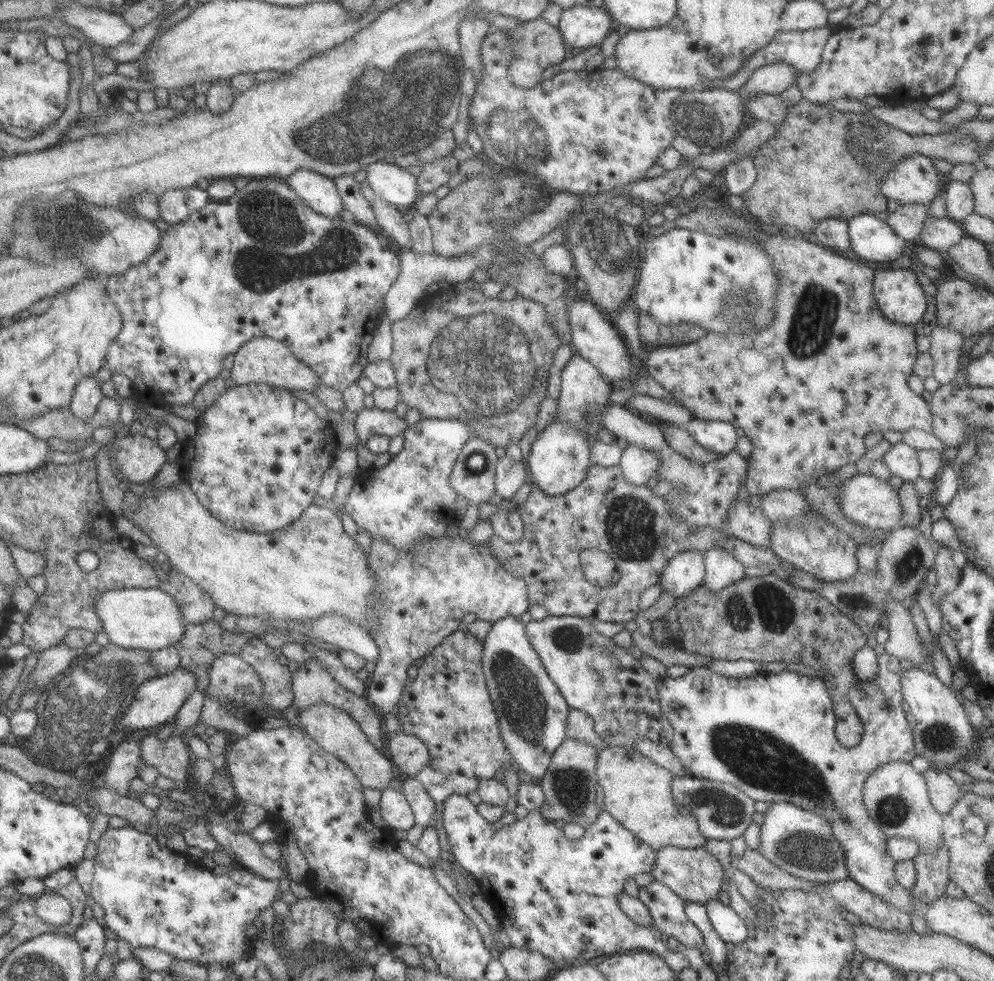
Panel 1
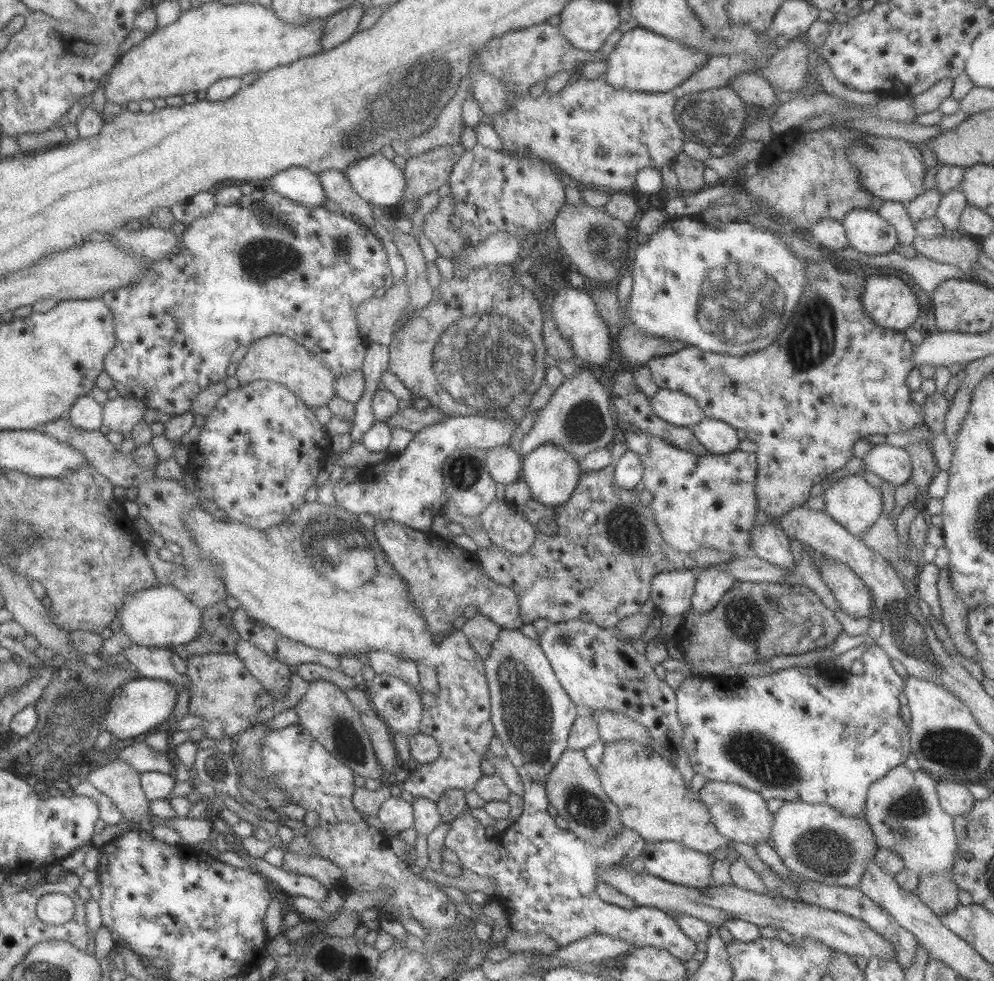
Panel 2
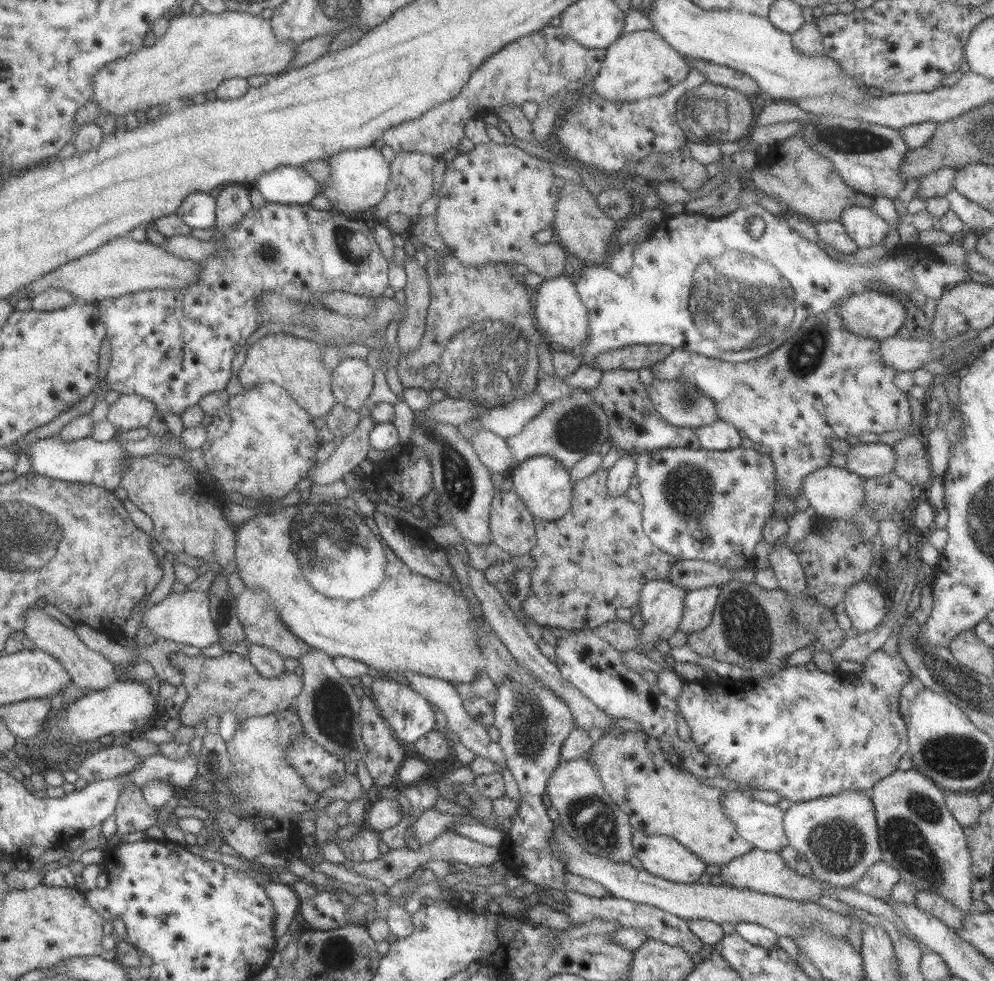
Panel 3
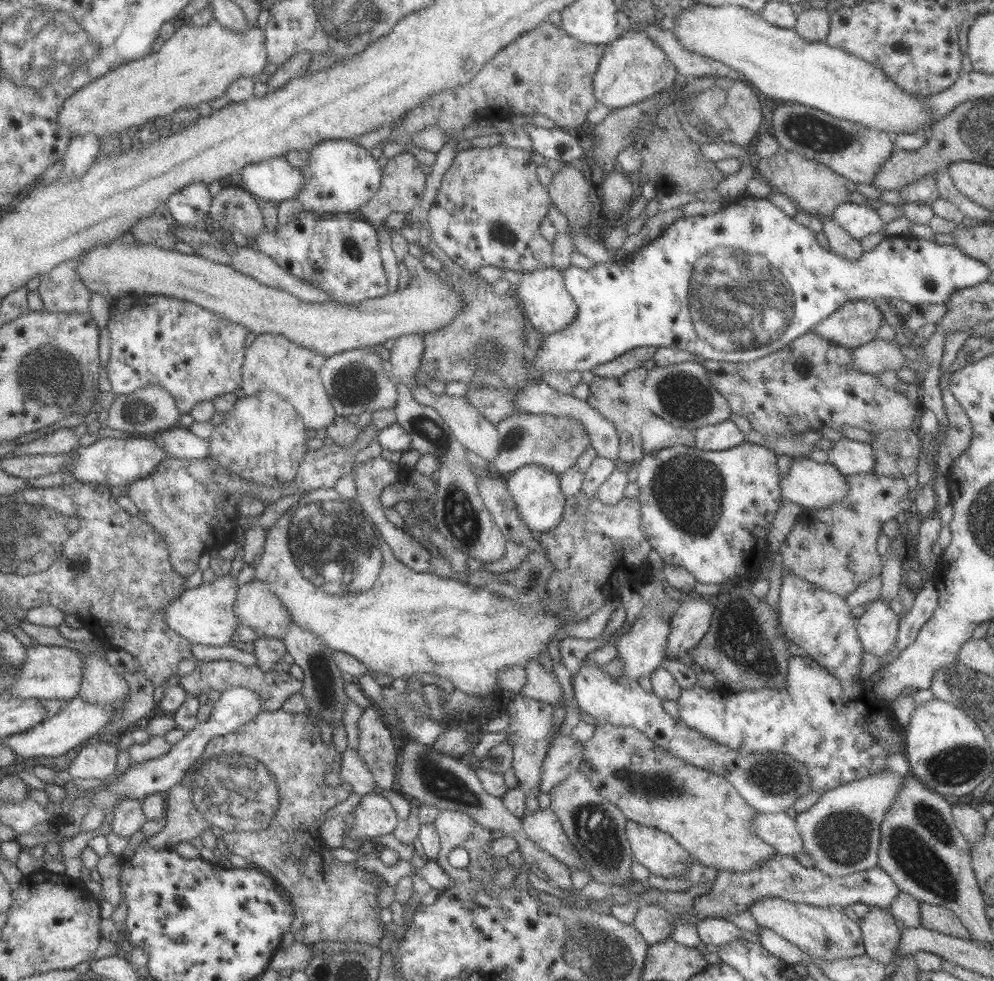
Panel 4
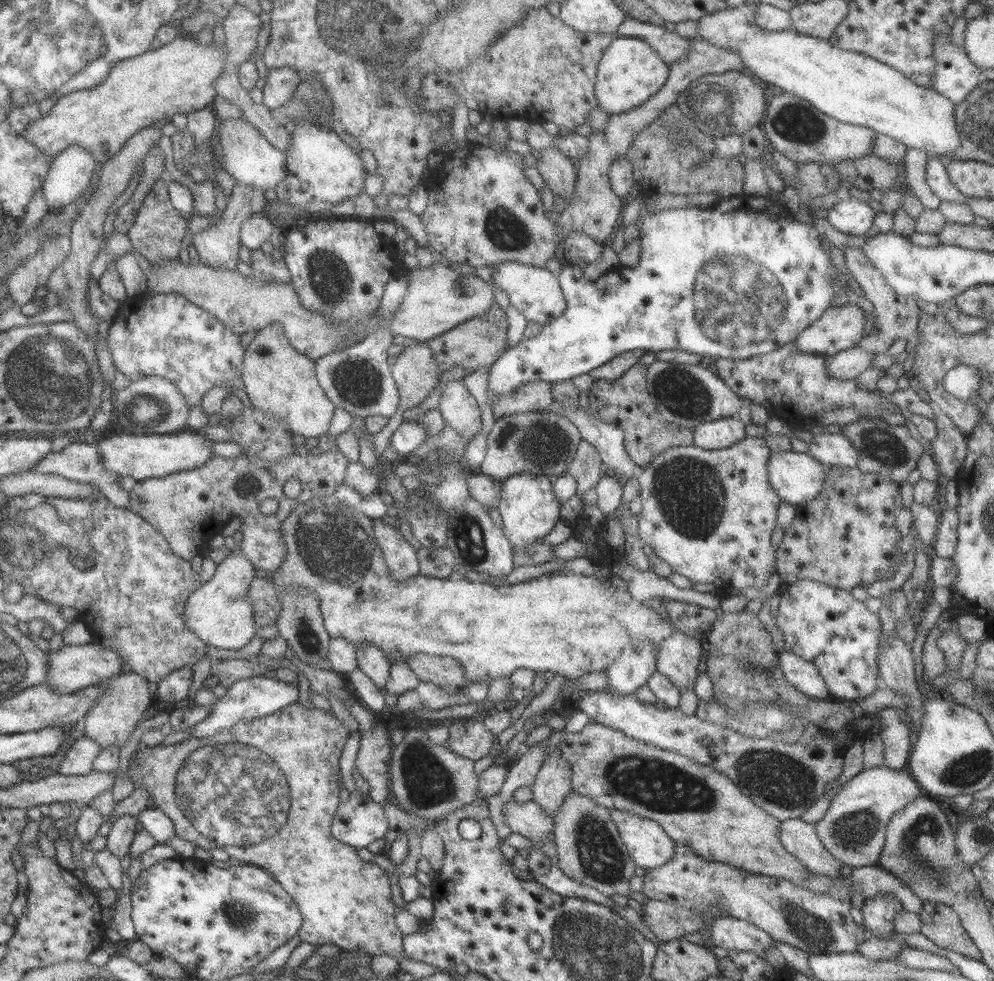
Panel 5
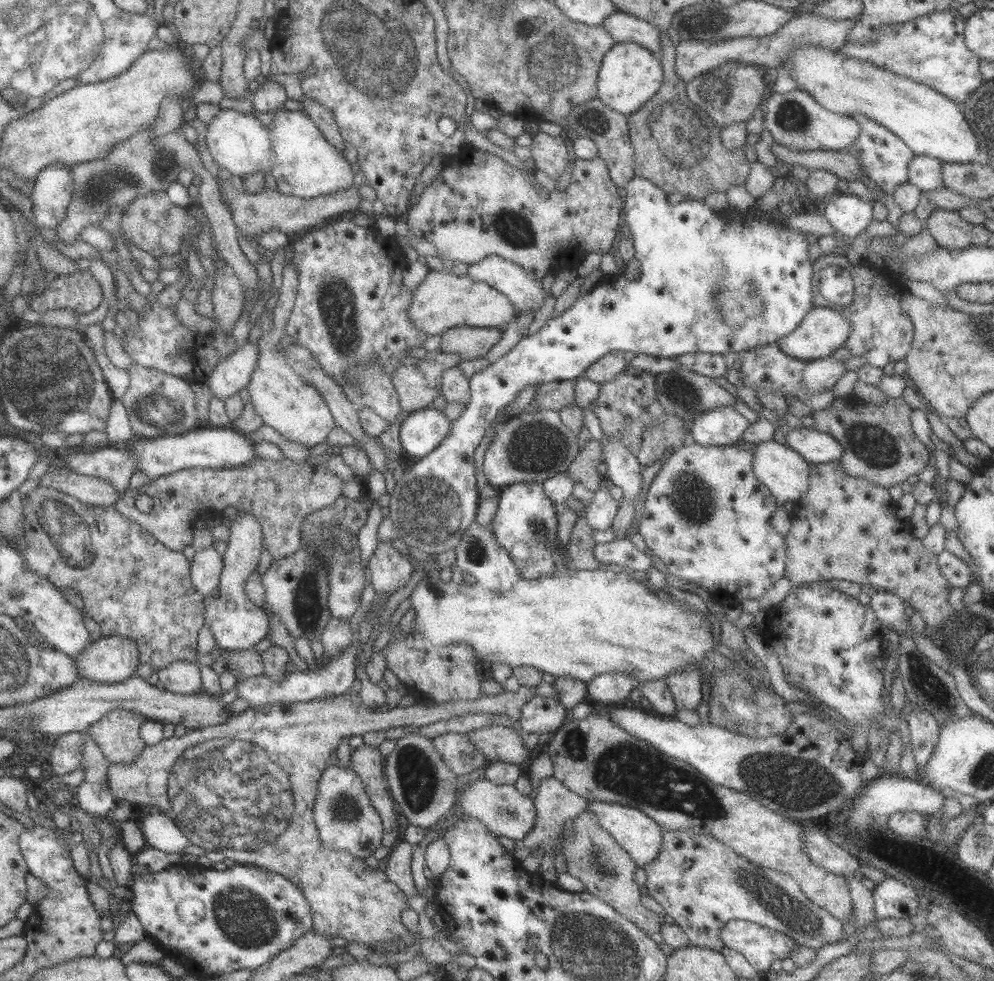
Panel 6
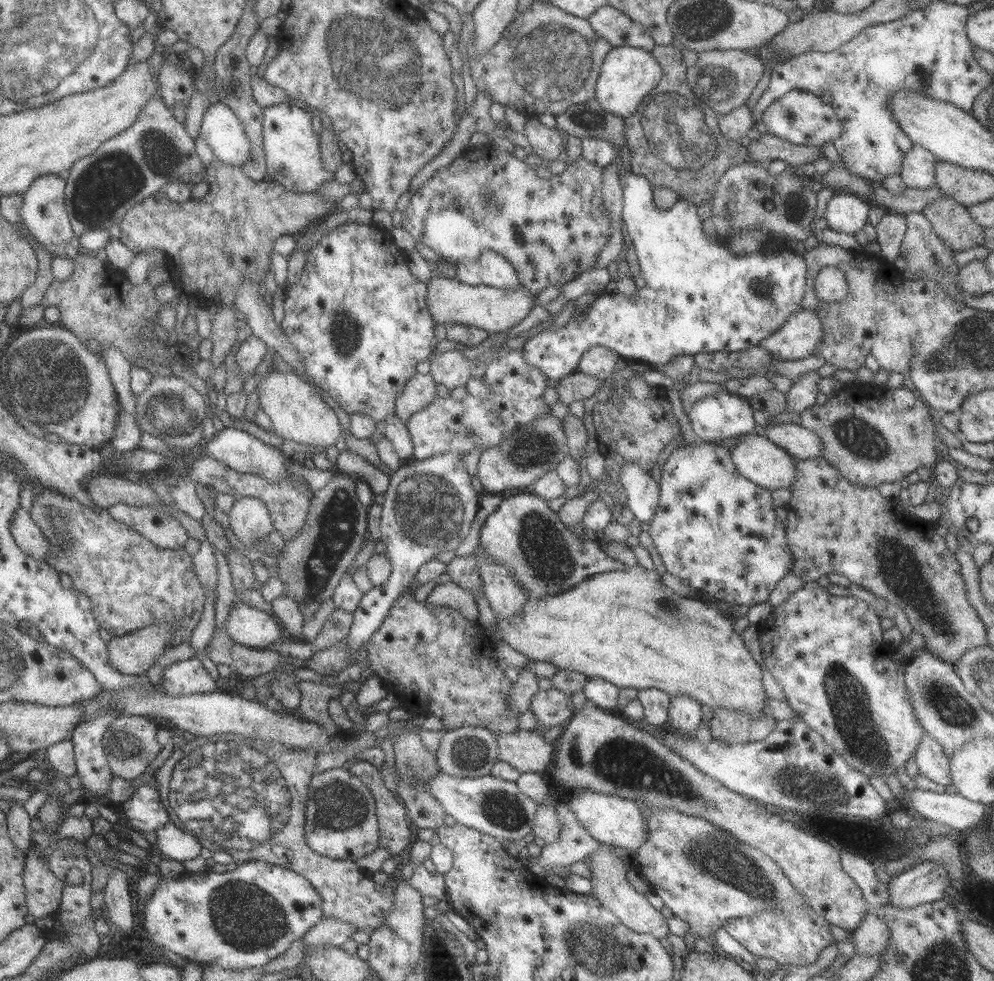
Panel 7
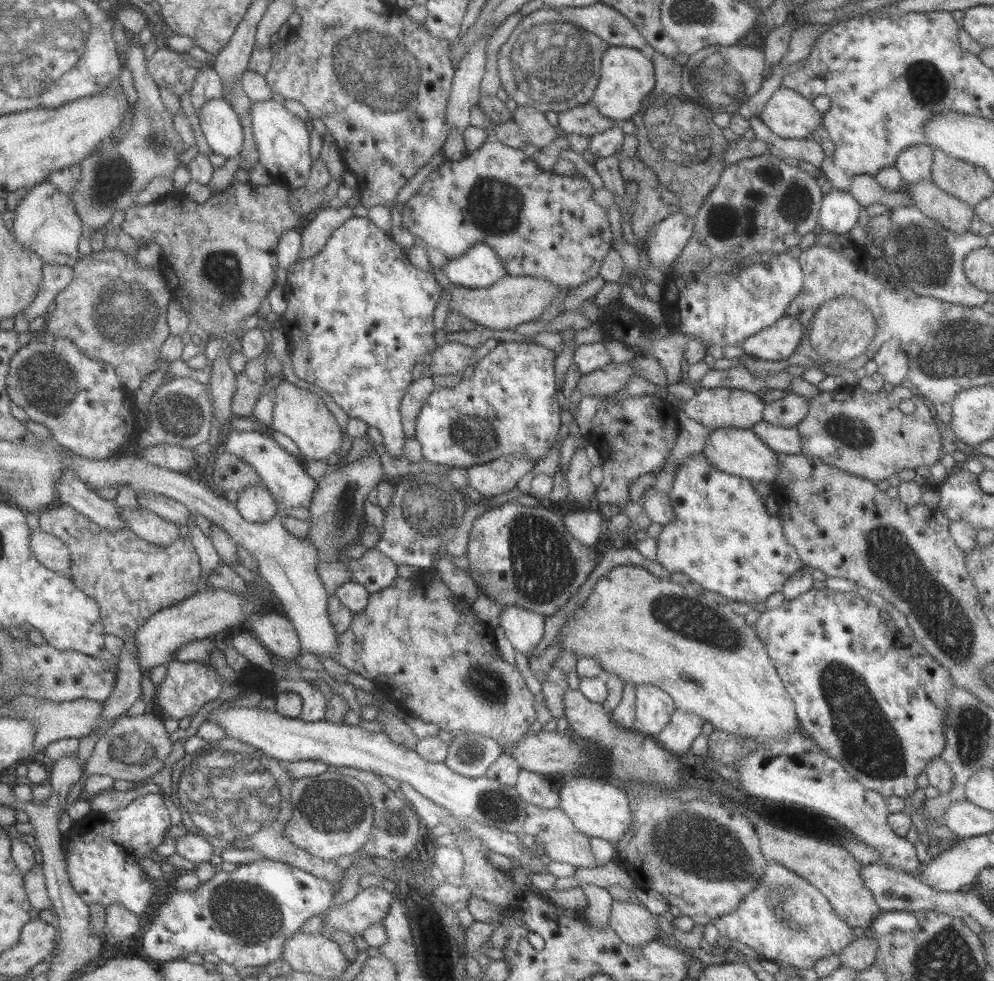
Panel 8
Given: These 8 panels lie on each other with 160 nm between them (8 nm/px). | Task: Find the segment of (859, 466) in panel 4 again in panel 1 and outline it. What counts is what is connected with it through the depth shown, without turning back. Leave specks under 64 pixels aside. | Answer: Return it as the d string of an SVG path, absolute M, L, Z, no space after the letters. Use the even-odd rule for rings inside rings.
M903 441L893 443L881 460L891 475L903 481L914 481L919 477L920 464L916 450Z

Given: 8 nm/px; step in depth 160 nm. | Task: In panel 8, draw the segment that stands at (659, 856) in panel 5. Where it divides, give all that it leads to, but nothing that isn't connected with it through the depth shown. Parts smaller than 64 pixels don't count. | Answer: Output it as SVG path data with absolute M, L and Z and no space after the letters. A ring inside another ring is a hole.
M586 775L564 778L558 791L558 806L579 832L591 839L617 842L632 825L628 796L612 781Z

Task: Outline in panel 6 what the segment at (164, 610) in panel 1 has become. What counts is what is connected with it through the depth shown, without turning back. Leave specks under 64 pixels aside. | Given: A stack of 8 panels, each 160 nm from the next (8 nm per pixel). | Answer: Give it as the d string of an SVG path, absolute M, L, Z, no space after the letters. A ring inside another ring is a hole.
M238 512L231 521L226 550L222 556L223 568L217 588L202 600L202 617L205 626L215 640L215 646L227 651L251 649L259 640L265 639L267 615L261 607L255 606L243 592L247 577L256 571L263 541L261 527L253 516Z

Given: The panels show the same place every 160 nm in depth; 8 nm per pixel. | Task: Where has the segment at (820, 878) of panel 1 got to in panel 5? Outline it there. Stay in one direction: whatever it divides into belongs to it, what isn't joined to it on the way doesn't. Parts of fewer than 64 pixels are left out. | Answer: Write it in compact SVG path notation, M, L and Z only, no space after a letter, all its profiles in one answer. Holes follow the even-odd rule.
M883 765L863 768L849 782L841 786L837 794L833 795L824 816L813 824L815 834L821 841L822 848L829 852L835 860L841 862L846 869L873 865L880 857L884 845L887 821L896 810L903 808L905 804L921 793L916 780L903 769L891 770Z

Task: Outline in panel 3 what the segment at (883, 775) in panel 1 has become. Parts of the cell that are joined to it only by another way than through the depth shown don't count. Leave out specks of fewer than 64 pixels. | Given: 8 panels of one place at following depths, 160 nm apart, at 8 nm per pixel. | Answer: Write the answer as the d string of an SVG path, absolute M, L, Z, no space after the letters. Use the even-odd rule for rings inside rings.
M915 768L895 769L891 774L880 778L879 782L873 784L869 795L875 811L881 858L898 870L901 880L913 885L917 890L937 893L961 909L963 914L970 913L970 902L973 899L970 893L971 855L962 827L947 810L943 790Z

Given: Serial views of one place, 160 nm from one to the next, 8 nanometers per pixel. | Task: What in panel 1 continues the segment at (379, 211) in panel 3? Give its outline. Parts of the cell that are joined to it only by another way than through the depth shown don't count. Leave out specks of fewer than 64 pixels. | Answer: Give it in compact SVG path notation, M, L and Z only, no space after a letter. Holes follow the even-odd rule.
M453 154L423 165L421 172L415 178L417 188L421 194L433 193L436 188L443 186L449 177L458 172L459 163Z

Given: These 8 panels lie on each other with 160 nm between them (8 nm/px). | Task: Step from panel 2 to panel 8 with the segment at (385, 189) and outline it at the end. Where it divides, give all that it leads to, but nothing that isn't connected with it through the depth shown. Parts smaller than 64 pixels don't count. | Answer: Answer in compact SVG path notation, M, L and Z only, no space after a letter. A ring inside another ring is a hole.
M272 99L251 103L249 114L258 163L267 171L270 182L290 190L305 186L312 163L309 157L309 132L303 120L296 113L290 113L283 103L279 104Z

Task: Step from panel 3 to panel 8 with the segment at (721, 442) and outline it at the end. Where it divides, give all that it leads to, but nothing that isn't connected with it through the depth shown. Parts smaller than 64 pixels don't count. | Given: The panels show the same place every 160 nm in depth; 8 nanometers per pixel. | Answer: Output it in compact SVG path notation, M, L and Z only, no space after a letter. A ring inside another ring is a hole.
M699 388L695 395L683 404L682 411L685 416L698 422L708 430L718 428L747 428L762 420L764 401L761 401L755 393L736 388Z

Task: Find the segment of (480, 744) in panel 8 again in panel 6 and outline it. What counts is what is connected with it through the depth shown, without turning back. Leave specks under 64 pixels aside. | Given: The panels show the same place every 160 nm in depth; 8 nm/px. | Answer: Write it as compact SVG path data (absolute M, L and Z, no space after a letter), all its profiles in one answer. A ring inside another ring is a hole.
M448 732L431 739L435 750L442 756L446 765L457 776L471 772L483 766L489 760L485 758L464 734Z

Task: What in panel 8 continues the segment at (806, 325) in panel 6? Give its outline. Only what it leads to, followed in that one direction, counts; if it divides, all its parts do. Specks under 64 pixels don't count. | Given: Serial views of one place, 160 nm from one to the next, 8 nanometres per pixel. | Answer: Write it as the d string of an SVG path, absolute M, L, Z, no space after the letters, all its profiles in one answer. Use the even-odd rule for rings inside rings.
M783 316L771 326L748 336L741 344L741 353L761 360L787 359L799 346L804 333L801 323L793 317Z

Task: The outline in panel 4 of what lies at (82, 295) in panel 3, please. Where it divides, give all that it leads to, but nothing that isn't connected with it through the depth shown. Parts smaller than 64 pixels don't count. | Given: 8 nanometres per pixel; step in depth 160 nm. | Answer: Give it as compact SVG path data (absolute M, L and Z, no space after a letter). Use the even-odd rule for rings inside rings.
M122 239L86 249L76 266L76 275L91 293L111 296L114 300L142 292L178 298L221 314L255 335L269 332L285 336L303 348L331 356L345 350L382 345L388 338L396 339L401 334L424 335L444 327L459 314L463 308L460 301L462 294L456 294L448 284L433 276L420 258L407 253L402 262L409 269L405 288L362 300L359 304L305 303L279 288L265 286L226 264L205 260L197 254L184 254L175 249L165 250L154 244Z

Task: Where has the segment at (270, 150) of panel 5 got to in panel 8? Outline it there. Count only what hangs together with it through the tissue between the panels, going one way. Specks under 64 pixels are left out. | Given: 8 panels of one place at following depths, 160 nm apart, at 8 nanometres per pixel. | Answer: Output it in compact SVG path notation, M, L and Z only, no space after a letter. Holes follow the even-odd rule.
M223 98L211 99L203 103L197 115L199 128L210 150L226 160L237 157L244 134L238 116L228 102Z

